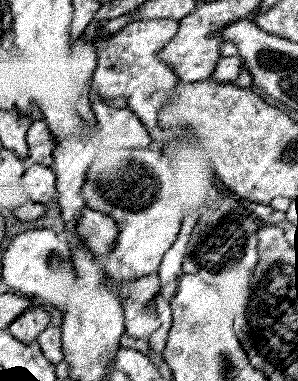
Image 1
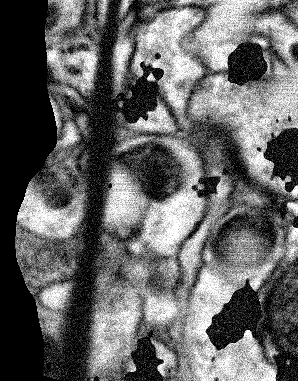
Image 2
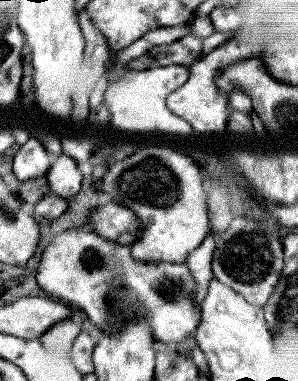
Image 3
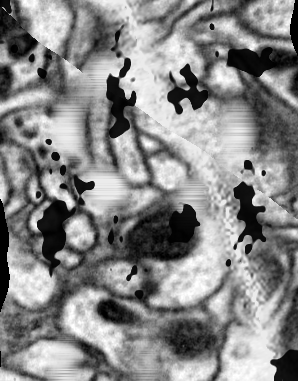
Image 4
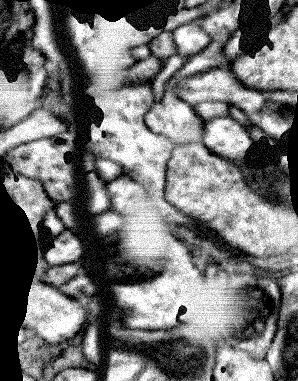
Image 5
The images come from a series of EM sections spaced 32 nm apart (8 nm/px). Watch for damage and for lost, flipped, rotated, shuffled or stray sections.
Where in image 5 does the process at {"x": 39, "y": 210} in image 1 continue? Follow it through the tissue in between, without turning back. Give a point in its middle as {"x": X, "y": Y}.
{"x": 82, "y": 287}

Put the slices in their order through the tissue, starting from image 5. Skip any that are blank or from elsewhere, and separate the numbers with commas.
5, 4, 3, 2, 1

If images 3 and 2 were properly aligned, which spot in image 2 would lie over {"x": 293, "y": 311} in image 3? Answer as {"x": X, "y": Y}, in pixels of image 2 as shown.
{"x": 285, "y": 302}

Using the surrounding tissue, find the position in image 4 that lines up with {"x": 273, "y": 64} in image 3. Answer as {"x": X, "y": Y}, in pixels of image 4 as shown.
{"x": 256, "y": 21}

